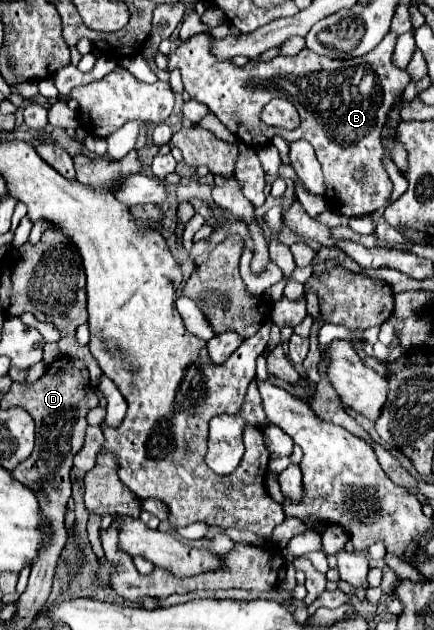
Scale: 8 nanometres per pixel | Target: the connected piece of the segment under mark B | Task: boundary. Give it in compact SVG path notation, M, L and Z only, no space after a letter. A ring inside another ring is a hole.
M207 30L179 44L175 54L169 56L169 70L179 68L189 96L205 104L227 130L247 146L269 144L275 134L285 138L287 144L299 138L311 142L323 166L327 182L325 200L329 208L353 218L383 208L393 190L391 178L383 166L385 152L381 146L381 128L395 98L409 84L409 74L391 62L395 42L397 34L389 32L377 50L353 60L321 58L309 48L303 48L289 58L277 56L267 62L249 60L247 66L235 66L229 60L215 58L211 52L211 32ZM271 98L285 98L299 110L299 128L289 132L261 124L259 112ZM357 170L363 170L367 180L355 180Z

